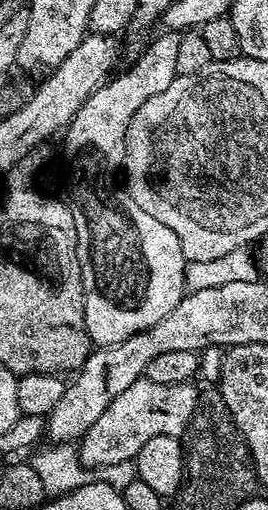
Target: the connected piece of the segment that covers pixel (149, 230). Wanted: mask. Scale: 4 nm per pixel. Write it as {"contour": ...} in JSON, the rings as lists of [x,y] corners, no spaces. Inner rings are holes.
{"contour":[[[165,33],[138,60],[135,61],[134,67],[127,69],[123,75],[118,75],[114,80],[103,82],[101,86],[93,90],[90,95],[78,104],[77,112],[69,120],[66,131],[66,155],[70,158],[68,163],[68,173],[83,174],[86,167],[83,160],[92,163],[98,156],[103,166],[100,169],[100,183],[94,184],[84,181],[84,195],[77,195],[72,200],[73,206],[82,214],[82,223],[87,236],[94,232],[94,227],[98,223],[114,223],[114,215],[130,215],[138,227],[140,241],[144,243],[144,251],[98,251],[98,239],[88,239],[88,257],[94,262],[94,279],[98,282],[98,295],[91,294],[86,301],[86,322],[89,328],[89,334],[93,342],[99,348],[105,349],[111,345],[119,345],[142,331],[150,330],[152,325],[164,321],[176,305],[187,294],[186,285],[186,268],[188,260],[186,254],[182,252],[180,237],[168,229],[168,225],[160,225],[152,213],[144,213],[140,205],[134,203],[134,199],[122,188],[118,188],[118,183],[114,180],[114,174],[119,174],[120,160],[123,158],[123,147],[125,145],[126,130],[129,127],[129,121],[138,107],[144,105],[150,97],[155,97],[158,93],[163,93],[164,89],[171,85],[172,81],[180,74],[178,66],[178,54],[180,54],[180,45],[182,39],[177,34]]]}

